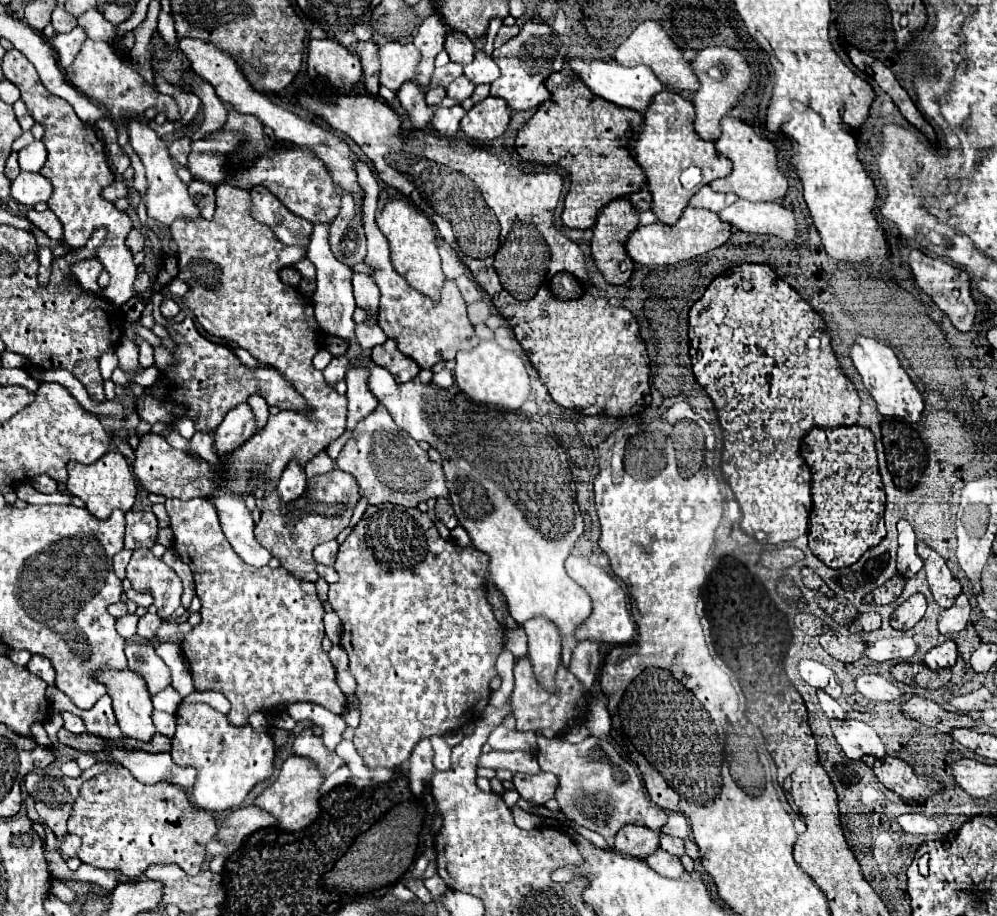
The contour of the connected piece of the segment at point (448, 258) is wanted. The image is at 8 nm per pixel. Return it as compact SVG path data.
M438 237L438 251L440 251L440 257L442 257L442 269L444 269L446 277L456 279L456 277L468 273L468 267L462 263L458 253L440 237Z

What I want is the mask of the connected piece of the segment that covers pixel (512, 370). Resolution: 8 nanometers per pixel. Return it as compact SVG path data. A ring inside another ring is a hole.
M480 341L474 349L460 351L456 355L454 379L456 379L458 387L474 401L498 405L498 407L510 409L510 411L520 409L522 403L530 395L530 379L528 379L522 357L518 357L514 351L502 349L496 341Z

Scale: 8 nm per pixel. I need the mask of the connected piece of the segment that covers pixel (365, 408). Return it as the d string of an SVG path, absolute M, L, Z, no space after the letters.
M350 365L350 369L346 373L346 383L348 383L348 391L346 391L346 397L348 397L348 427L346 427L346 433L336 439L338 449L344 447L344 443L350 437L354 425L360 419L364 419L366 415L370 415L370 411L374 411L374 407L378 405L378 399L374 397L374 393L368 387L368 377L370 377L370 371L362 365Z

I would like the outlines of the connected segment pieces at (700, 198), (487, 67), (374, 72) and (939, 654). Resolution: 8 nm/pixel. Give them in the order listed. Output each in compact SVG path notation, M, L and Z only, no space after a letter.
M702 187L692 199L690 199L690 207L702 207L714 213L720 213L724 207L732 205L734 201L738 201L738 197L734 193L718 193L712 191L710 187Z
M476 51L474 53L474 61L464 65L464 75L474 81L476 85L480 83L492 83L500 77L500 69L498 65L492 61L490 55L486 55L484 51Z
M360 41L356 53L364 67L364 85L370 95L378 95L378 75L380 75L380 59L378 59L378 45L370 41Z
M946 639L942 645L938 647L932 647L926 657L924 657L924 663L932 669L932 671L938 671L938 669L944 669L944 667L952 667L956 663L956 643L952 639Z

